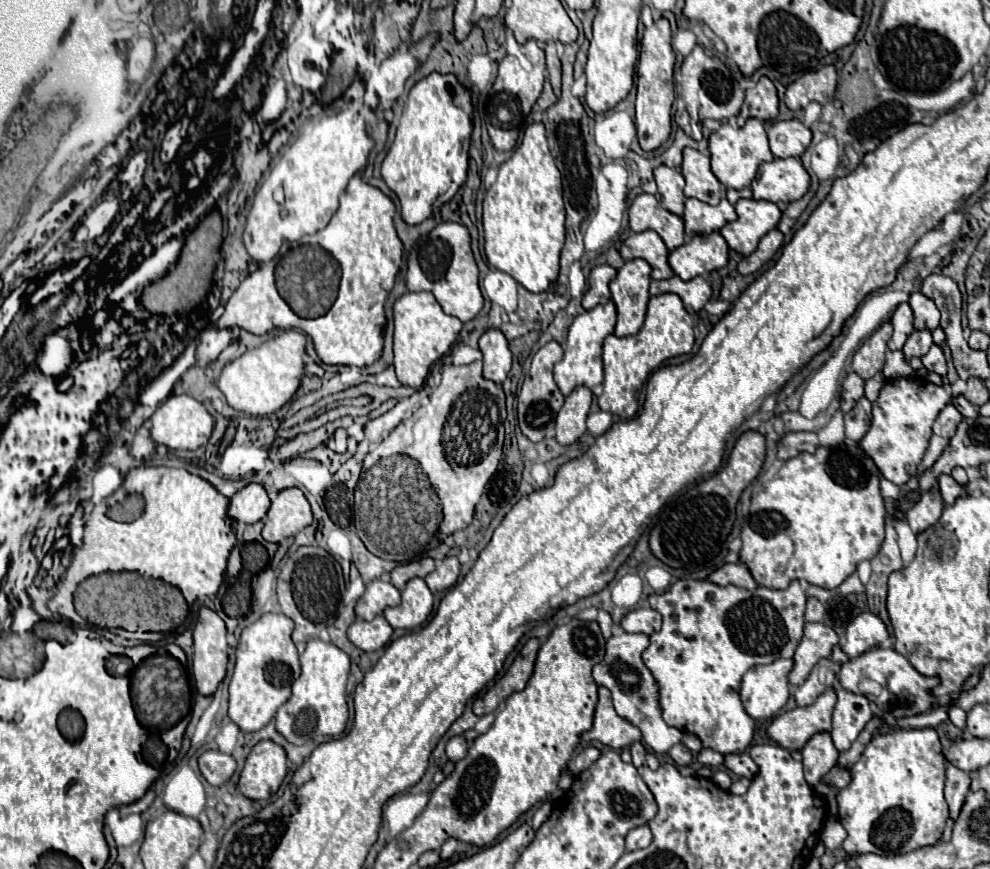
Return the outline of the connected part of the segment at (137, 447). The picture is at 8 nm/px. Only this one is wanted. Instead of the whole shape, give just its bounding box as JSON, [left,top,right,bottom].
[130,428,154,460]

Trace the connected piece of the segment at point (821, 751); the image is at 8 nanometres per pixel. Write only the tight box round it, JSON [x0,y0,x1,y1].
[802,732,838,799]

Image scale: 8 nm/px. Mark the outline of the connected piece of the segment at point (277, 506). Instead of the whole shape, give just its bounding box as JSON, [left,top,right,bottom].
[262,488,312,544]

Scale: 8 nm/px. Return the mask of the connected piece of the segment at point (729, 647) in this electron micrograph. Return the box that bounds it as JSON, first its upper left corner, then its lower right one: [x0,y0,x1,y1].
[644,580,806,754]

